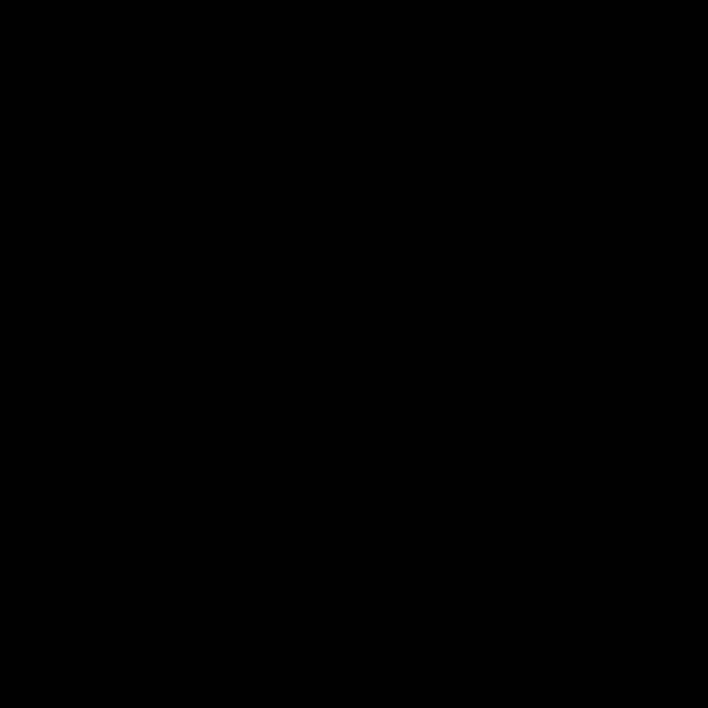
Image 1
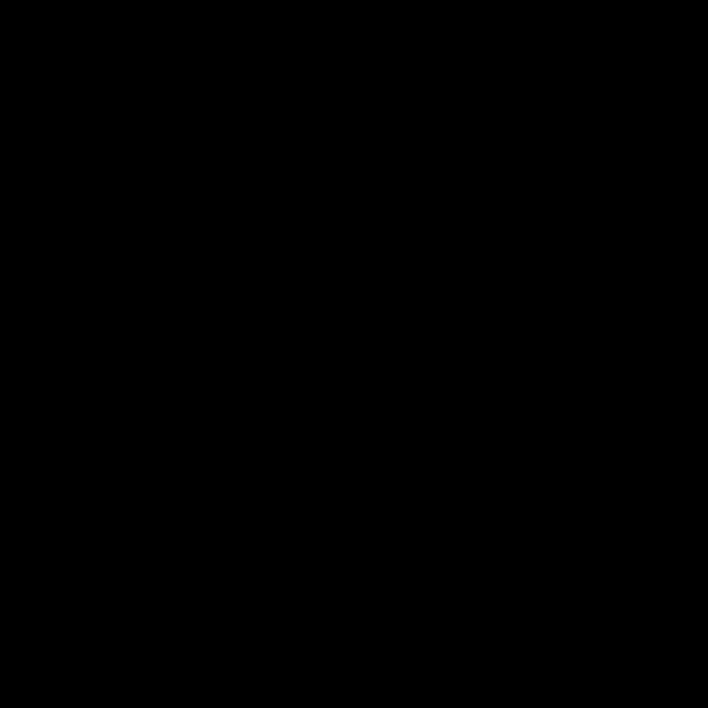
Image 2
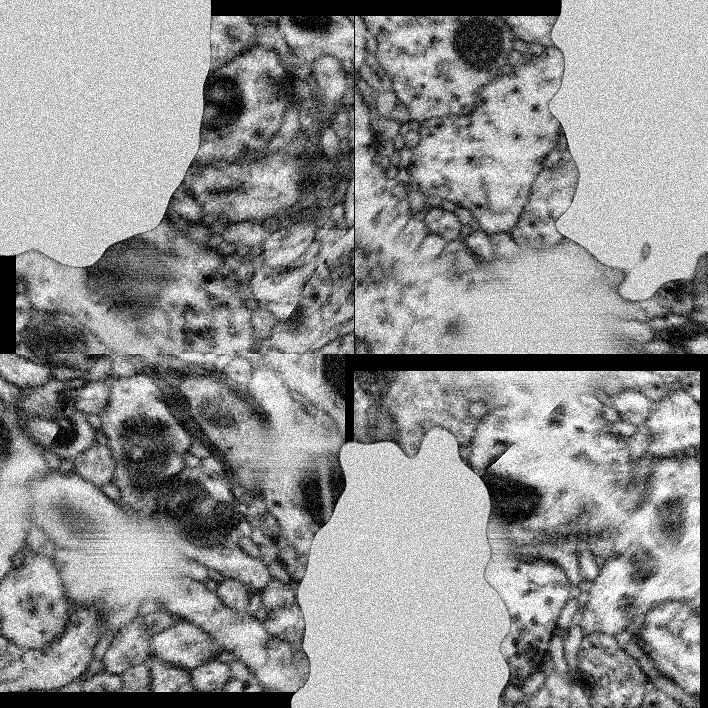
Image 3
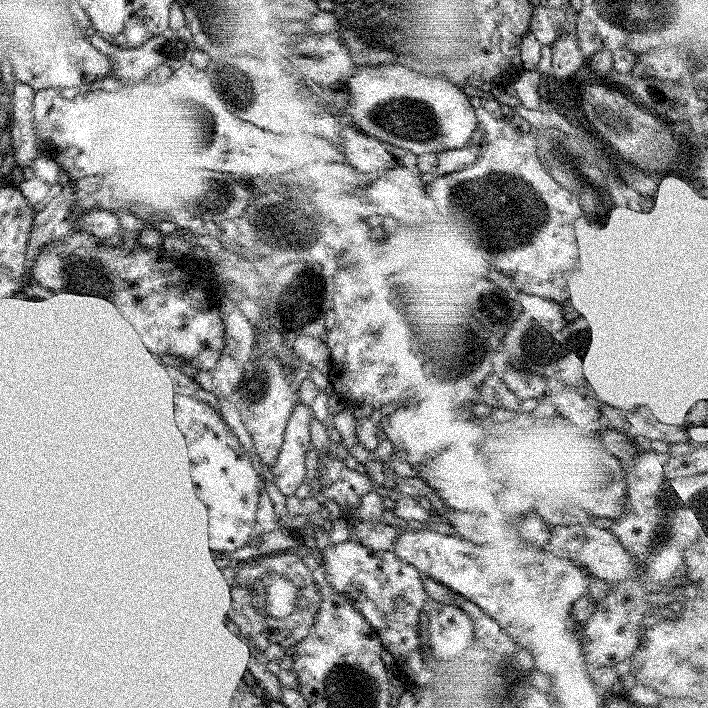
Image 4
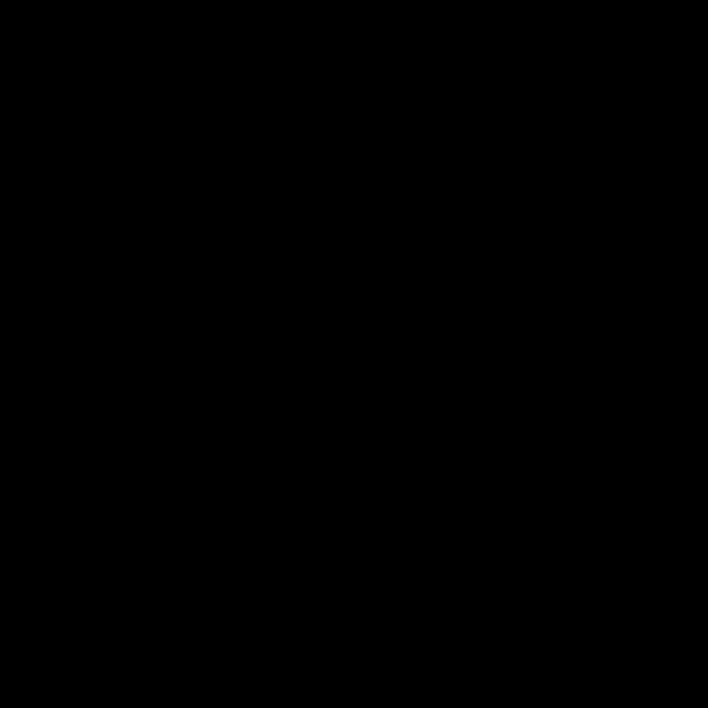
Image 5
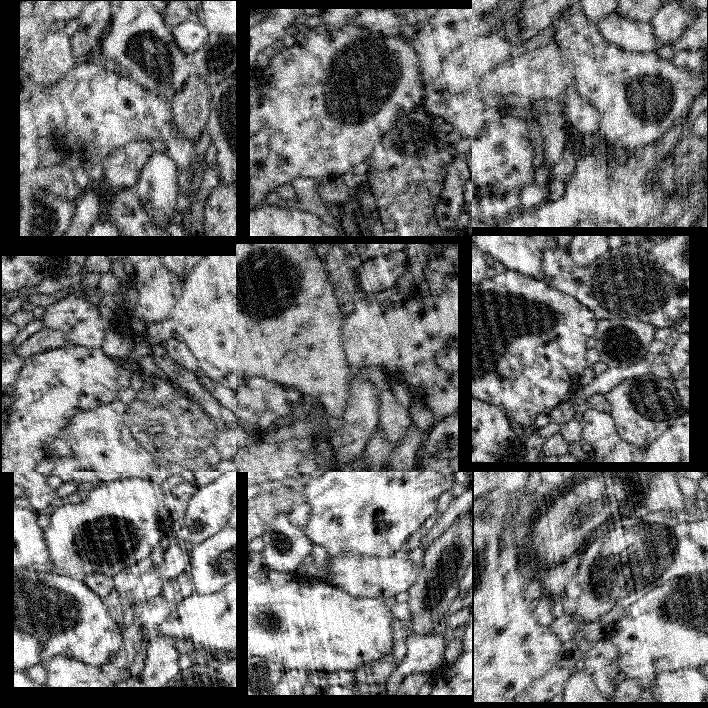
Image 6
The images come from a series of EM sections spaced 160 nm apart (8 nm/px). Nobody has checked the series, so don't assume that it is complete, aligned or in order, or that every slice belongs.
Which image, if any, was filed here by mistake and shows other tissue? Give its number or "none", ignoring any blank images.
none

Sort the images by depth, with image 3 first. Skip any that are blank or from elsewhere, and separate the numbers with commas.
3, 6, 4

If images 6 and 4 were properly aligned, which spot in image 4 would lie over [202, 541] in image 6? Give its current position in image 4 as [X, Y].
[253, 57]

